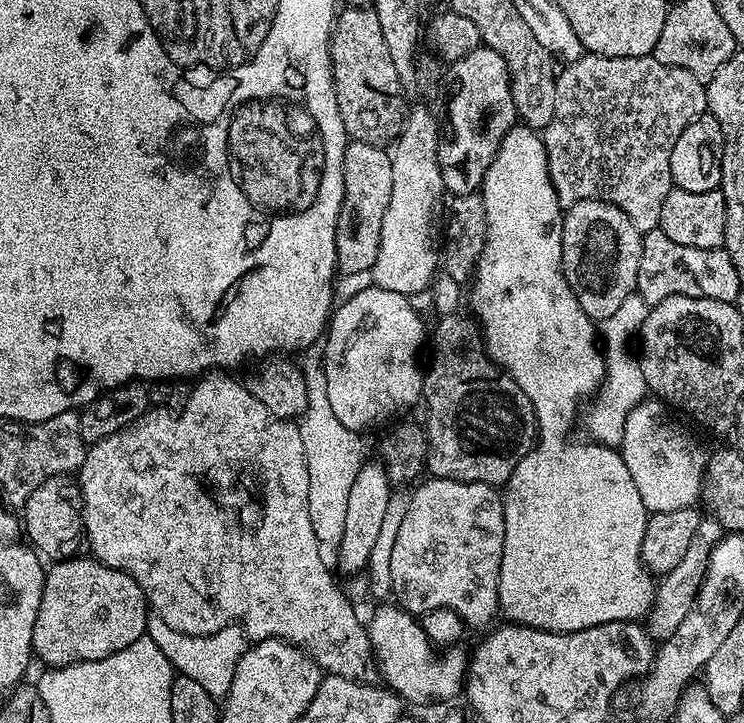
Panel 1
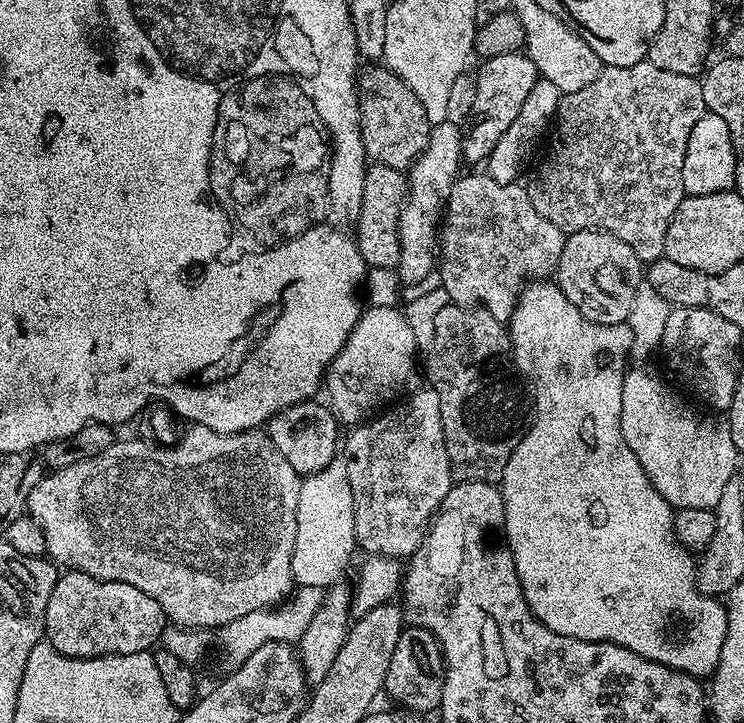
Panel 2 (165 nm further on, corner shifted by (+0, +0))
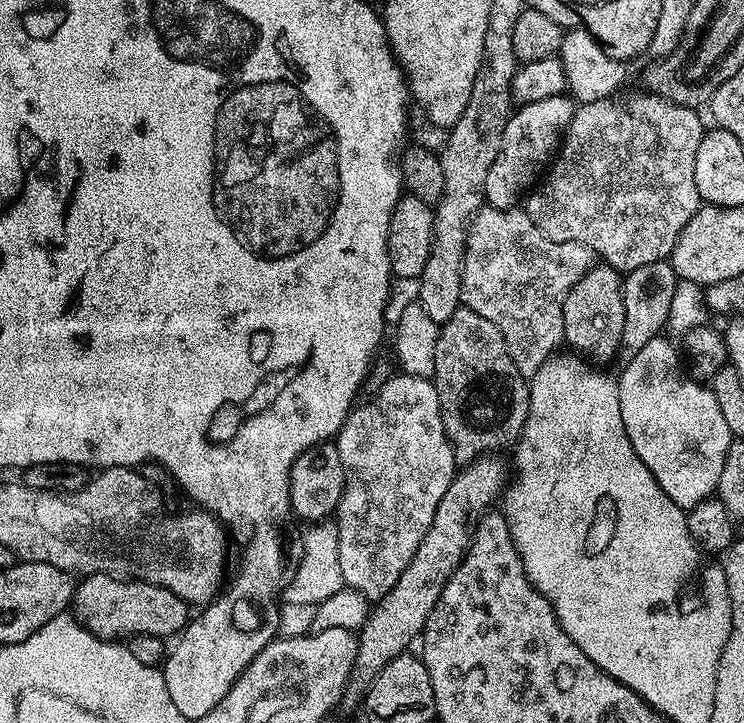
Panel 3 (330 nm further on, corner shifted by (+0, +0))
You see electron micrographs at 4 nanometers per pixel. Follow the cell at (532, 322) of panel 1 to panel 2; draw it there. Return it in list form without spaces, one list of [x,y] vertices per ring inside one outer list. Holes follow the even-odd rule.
[[[532,282],[520,293],[516,308],[506,327],[512,342],[512,358],[516,361],[517,373],[522,374],[525,381],[532,383],[530,396],[536,399],[536,413],[531,413],[530,427],[520,439],[520,445],[510,454],[510,462],[506,462],[504,477],[500,479],[499,489],[504,495],[504,539],[512,551],[514,566],[518,570],[518,582],[524,591],[530,610],[554,634],[562,634],[579,640],[606,640],[626,650],[634,650],[642,658],[650,662],[658,662],[675,672],[687,672],[697,678],[708,678],[713,675],[722,654],[722,642],[726,642],[726,626],[728,625],[728,609],[717,597],[707,596],[696,587],[697,561],[693,553],[674,542],[672,534],[672,517],[674,508],[664,500],[662,494],[654,488],[646,471],[639,465],[638,458],[626,444],[622,434],[622,386],[626,373],[624,352],[631,353],[632,331],[627,322],[623,324],[599,324],[590,322],[566,298],[556,282]]]

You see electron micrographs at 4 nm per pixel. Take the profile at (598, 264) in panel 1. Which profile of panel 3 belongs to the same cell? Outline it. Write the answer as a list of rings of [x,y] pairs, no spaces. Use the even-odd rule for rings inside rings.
[[[603,262],[593,266],[566,296],[562,318],[564,340],[572,347],[569,349],[587,358],[593,365],[604,366],[600,364],[610,363],[612,355],[620,352],[622,330],[626,322],[621,273]]]

